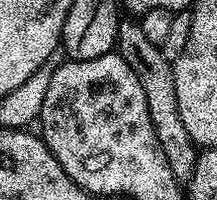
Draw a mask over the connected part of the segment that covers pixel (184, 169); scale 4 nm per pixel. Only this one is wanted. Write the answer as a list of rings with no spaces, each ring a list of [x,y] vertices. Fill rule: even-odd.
[[[132,16],[121,17],[116,37],[116,52],[126,60],[126,64],[133,68],[142,84],[146,95],[146,104],[150,111],[150,120],[154,124],[155,135],[166,154],[166,160],[174,176],[182,184],[189,182],[193,168],[198,158],[198,148],[192,142],[186,126],[182,123],[182,116],[178,111],[177,89],[174,86],[173,65],[164,56],[164,50],[150,43],[143,34],[139,19]]]

